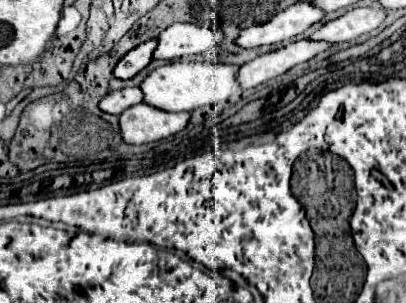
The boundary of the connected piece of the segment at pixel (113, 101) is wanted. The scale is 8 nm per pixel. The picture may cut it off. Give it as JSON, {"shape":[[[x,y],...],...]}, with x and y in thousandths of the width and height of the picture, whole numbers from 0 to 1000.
{"shape":[[[303,290],[303,297],[283,297],[254,317],[254,330],[244,330],[244,363],[293,383],[303,363],[342,343],[347,330],[352,330],[352,310],[342,290]]]}

